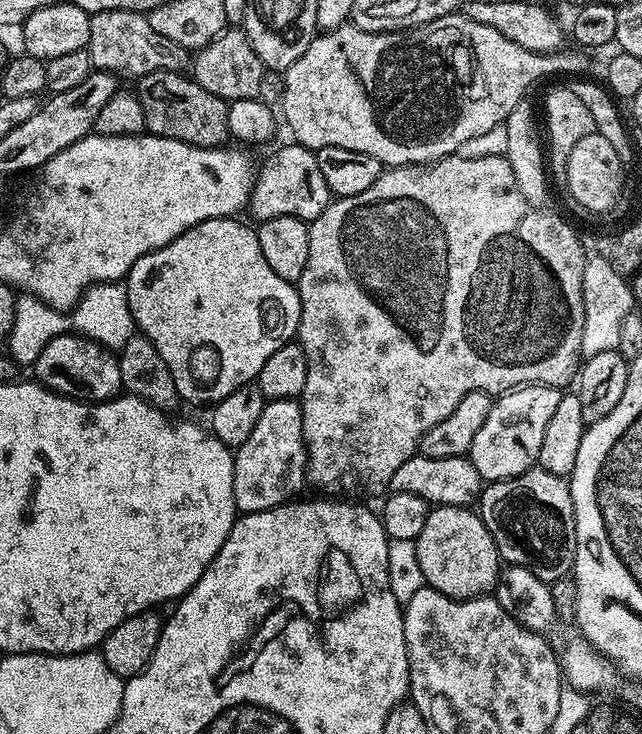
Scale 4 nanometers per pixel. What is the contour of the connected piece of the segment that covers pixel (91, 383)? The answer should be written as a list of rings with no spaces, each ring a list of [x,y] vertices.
[[[65,334],[46,342],[34,365],[35,379],[59,396],[83,400],[85,404],[101,404],[121,395],[120,362],[117,353],[79,334]]]

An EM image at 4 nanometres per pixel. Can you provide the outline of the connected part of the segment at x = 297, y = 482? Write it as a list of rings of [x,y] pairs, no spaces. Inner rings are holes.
[[[299,399],[267,401],[262,410],[262,418],[258,418],[258,426],[254,426],[250,438],[246,438],[246,442],[242,442],[242,446],[235,449],[232,461],[236,501],[295,501],[301,495],[300,487],[305,487],[308,467]]]

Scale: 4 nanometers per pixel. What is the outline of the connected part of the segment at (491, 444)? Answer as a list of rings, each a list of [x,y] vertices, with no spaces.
[[[529,384],[503,393],[493,403],[490,418],[486,418],[482,430],[478,430],[470,453],[472,465],[474,470],[478,470],[481,481],[509,480],[537,467],[542,437],[546,435],[546,425],[554,415],[561,395],[561,389],[545,384]]]

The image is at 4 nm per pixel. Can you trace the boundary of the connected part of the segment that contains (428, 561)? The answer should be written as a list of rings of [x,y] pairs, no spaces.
[[[458,504],[433,507],[426,518],[426,526],[422,526],[422,534],[415,542],[418,550],[418,566],[422,566],[427,587],[446,594],[452,600],[475,600],[477,596],[487,596],[495,589],[496,580],[502,571],[500,552],[496,548],[490,530],[486,530],[479,515],[471,507]]]

